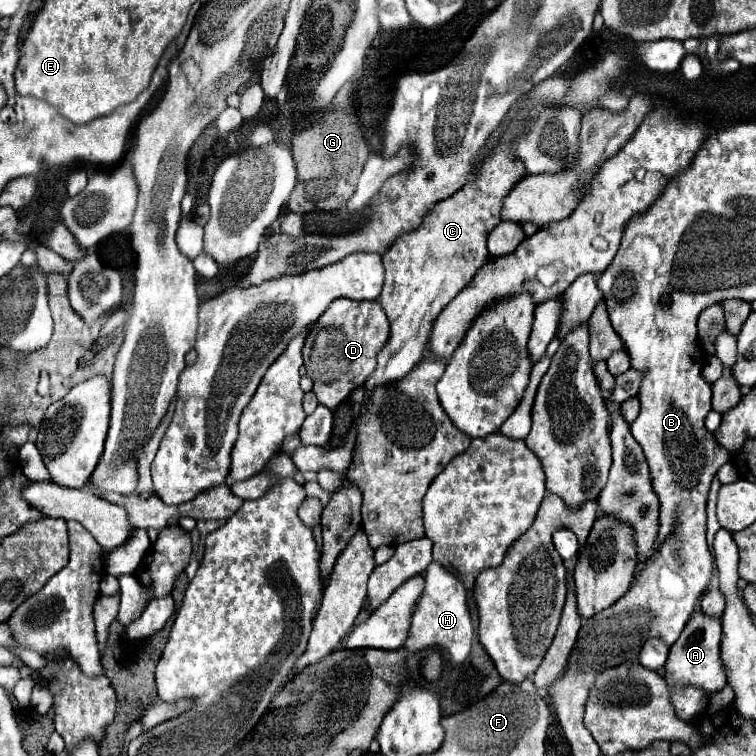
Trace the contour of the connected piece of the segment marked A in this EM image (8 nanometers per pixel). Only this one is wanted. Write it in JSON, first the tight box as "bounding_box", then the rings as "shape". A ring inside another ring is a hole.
{"bounding_box":[665,611,727,693],"shape":[[[695,611],[691,621],[685,625],[681,637],[671,647],[665,679],[671,685],[695,685],[705,689],[707,693],[721,691],[727,685],[727,677],[723,673],[723,663],[719,661],[719,645],[721,645],[721,617],[707,617],[703,611]]]}

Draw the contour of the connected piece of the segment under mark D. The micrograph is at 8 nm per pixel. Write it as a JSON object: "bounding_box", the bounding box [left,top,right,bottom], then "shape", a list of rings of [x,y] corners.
{"bounding_box":[303,299,389,411],"shape":[[[337,299],[331,303],[331,307],[311,325],[311,331],[307,335],[305,347],[303,347],[303,359],[307,375],[313,379],[313,393],[317,395],[321,405],[327,405],[331,411],[337,409],[339,403],[343,403],[353,389],[361,387],[367,377],[375,371],[377,365],[377,353],[383,349],[385,341],[389,337],[389,325],[387,317],[383,313],[383,307],[379,301],[351,301],[351,299]]]}

